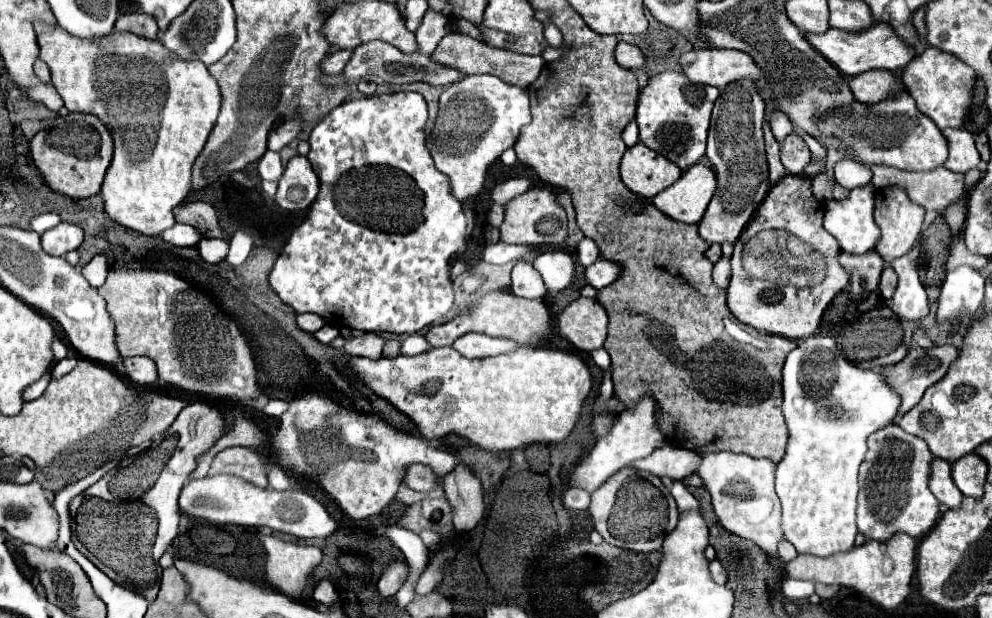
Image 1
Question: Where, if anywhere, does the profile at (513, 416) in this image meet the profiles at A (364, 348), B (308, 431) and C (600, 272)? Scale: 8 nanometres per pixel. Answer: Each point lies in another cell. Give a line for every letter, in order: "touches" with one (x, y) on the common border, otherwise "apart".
A: touches (364, 357)
B: touches (428, 440)
C: apart

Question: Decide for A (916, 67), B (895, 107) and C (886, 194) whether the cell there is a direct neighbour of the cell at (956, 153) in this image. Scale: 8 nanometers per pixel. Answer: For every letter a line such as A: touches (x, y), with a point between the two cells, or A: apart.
A: touches (953, 127)
B: touches (947, 147)
C: apart

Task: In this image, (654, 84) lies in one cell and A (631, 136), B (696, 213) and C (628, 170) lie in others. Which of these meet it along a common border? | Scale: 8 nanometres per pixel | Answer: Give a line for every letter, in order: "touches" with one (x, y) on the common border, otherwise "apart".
A: touches (638, 128)
B: touches (691, 165)
C: touches (661, 155)

